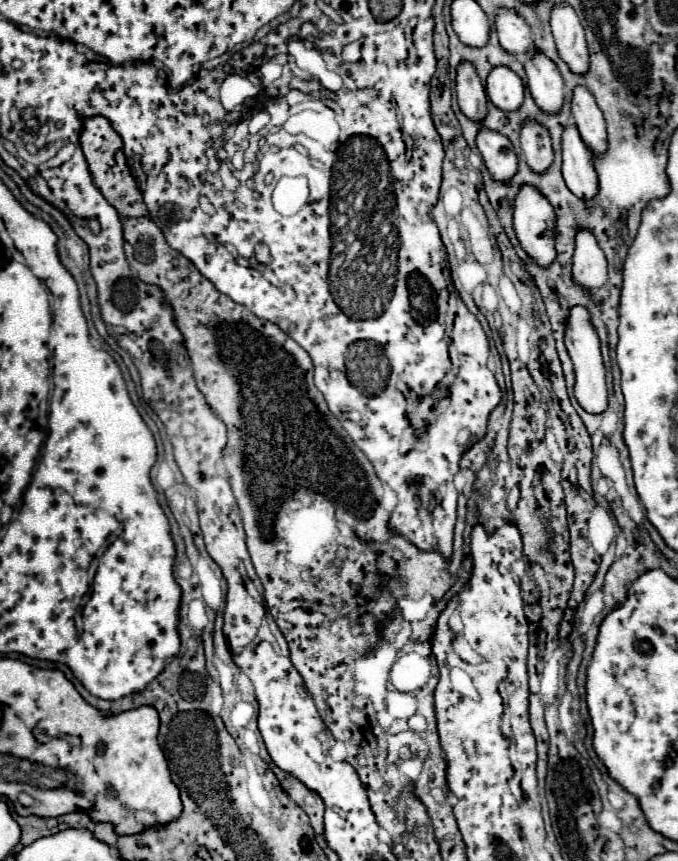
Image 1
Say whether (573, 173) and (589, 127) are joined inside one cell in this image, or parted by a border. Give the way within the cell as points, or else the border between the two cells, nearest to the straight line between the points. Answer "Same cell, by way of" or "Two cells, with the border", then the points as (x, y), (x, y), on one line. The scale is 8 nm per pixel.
Two cells, with the border (572, 122), (576, 123), (582, 135), (582, 140), (594, 150), (596, 156)

